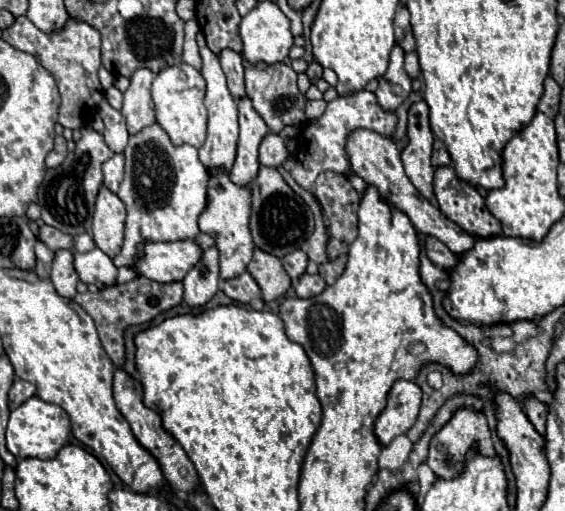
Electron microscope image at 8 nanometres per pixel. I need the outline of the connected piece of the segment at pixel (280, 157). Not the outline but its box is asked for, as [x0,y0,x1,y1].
[259,134,289,168]

